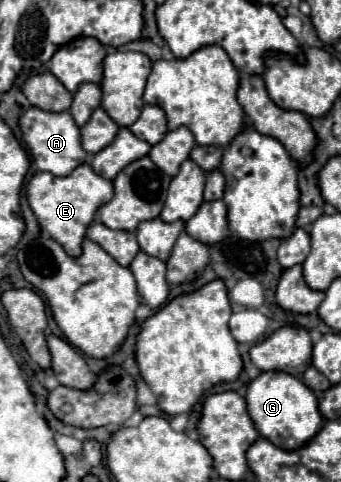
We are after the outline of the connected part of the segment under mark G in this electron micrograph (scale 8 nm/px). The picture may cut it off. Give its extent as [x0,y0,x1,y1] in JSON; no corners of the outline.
[245,370,323,450]

